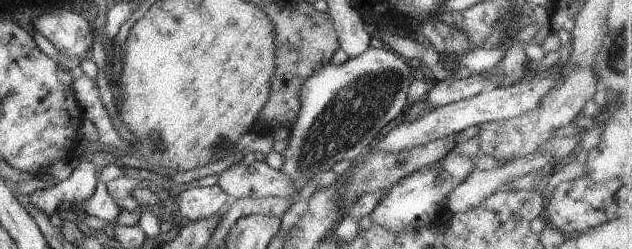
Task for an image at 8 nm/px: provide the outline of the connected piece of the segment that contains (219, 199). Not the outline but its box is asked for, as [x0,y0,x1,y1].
[174,184,230,221]

